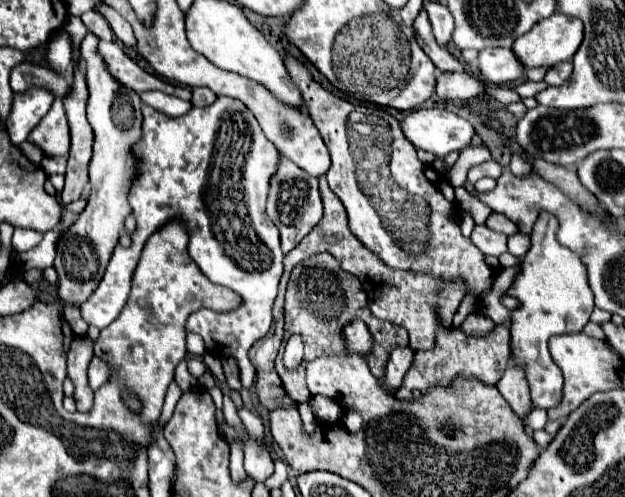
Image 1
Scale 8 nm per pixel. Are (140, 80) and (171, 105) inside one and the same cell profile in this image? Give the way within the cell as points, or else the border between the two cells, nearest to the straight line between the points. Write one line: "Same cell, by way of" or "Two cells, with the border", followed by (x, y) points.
Two cells, with the border (140, 95), (146, 91), (161, 91), (166, 92), (167, 94), (172, 94), (173, 96), (178, 96), (183, 100), (191, 101)

